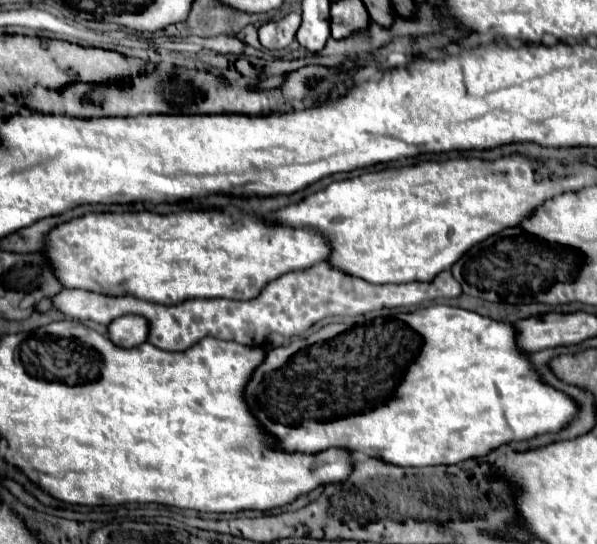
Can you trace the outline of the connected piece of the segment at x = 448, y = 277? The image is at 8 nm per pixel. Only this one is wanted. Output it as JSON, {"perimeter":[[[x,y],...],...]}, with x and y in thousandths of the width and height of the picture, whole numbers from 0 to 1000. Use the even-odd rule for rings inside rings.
{"perimeter":[[[544,480],[518,491],[518,494],[504,494],[504,498],[487,498],[477,502],[471,509],[464,509],[461,517],[447,520],[441,528],[441,535],[417,553],[387,553],[387,550],[317,550],[307,553],[300,561],[263,561],[263,557],[246,557],[226,546],[183,546],[183,542],[166,542],[166,539],[152,539],[152,535],[136,535],[136,531],[106,531],[102,539],[95,539],[85,553],[89,564],[95,572],[102,572],[112,586],[122,590],[159,590],[159,594],[173,594],[183,597],[189,586],[206,583],[206,579],[236,579],[246,586],[250,594],[250,619],[246,627],[253,634],[260,634],[263,642],[276,642],[276,645],[310,645],[317,642],[317,634],[327,634],[330,627],[337,627],[340,619],[357,619],[357,623],[377,623],[377,627],[394,627],[404,634],[441,634],[444,619],[451,612],[467,612],[474,619],[497,619],[508,608],[514,608],[528,590],[541,586],[541,583],[561,583],[561,579],[608,579],[618,572],[631,572],[631,568],[652,568],[652,564],[688,564],[688,561],[702,561],[709,553],[722,553],[722,550],[735,550],[735,546],[765,546],[772,542],[772,528],[769,520],[759,513],[755,498],[742,498],[735,502],[722,520],[678,520],[678,524],[621,524],[608,513],[598,509],[585,509],[564,494],[554,494]]]}

